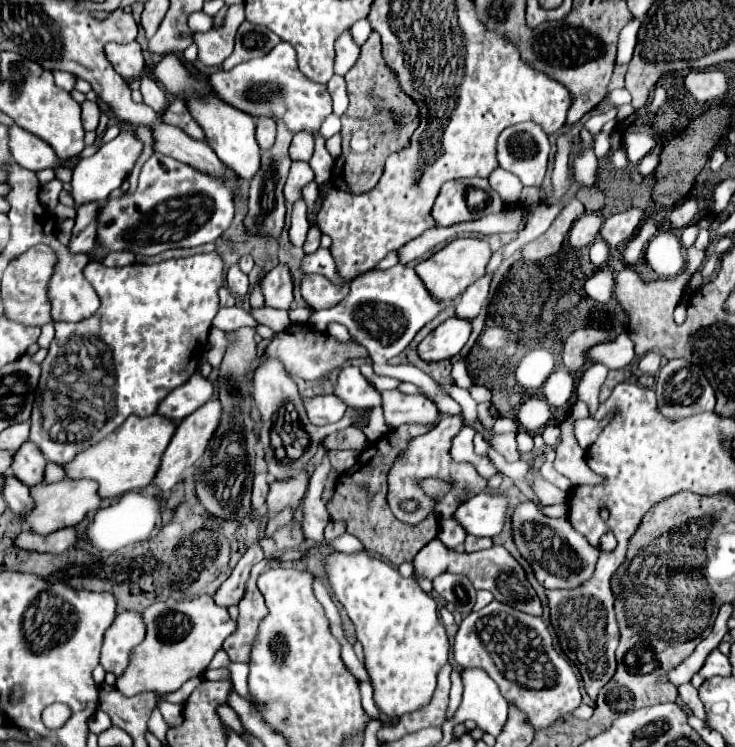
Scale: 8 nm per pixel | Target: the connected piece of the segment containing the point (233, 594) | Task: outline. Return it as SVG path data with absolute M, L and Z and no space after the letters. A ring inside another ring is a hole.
M255 542L255 544L247 550L247 554L237 562L235 570L231 572L231 576L221 584L221 588L219 588L217 594L215 594L215 602L217 602L217 604L225 604L227 608L233 606L233 604L239 604L239 600L241 600L243 594L245 594L245 582L247 582L247 578L249 578L249 572L251 572L251 568L253 568L259 560L263 560L263 552L261 552L259 542Z

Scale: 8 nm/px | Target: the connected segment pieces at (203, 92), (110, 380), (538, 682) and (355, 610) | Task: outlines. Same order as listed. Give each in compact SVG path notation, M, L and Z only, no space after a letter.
M167 54L163 56L151 76L161 84L165 86L165 90L175 96L175 98L181 98L187 106L187 110L191 112L191 116L195 118L195 122L203 128L205 132L205 142L213 148L213 152L217 154L217 158L235 168L235 174L239 174L241 178L247 178L251 180L251 176L259 170L259 160L261 160L261 150L259 150L259 144L255 140L255 120L251 114L239 110L239 108L233 108L231 104L223 102L211 88L211 84L207 82L209 78L199 74L191 64L187 64L179 54Z
M217 252L123 268L107 268L93 260L85 266L83 274L95 288L101 306L87 320L53 324L55 340L49 346L47 358L41 362L41 378L31 414L29 440L35 442L49 460L61 466L83 448L89 448L119 428L127 416L155 414L159 402L195 374L197 364L207 350L211 320L219 310L217 292L223 286L225 264Z
M493 600L483 610L463 618L453 638L451 654L455 664L463 670L485 670L497 682L503 698L519 708L535 730L549 728L557 718L573 712L581 704L579 680L569 660L555 652L553 638L539 616L519 612Z
M335 550L325 556L325 572L333 596L347 610L349 618L355 624L357 640L363 644L365 668L373 680L377 708L389 718L399 718L407 712L419 710L425 704L429 704L437 686L437 672L449 660L449 640L437 616L435 600L429 594L425 594L413 578L403 578L397 572L397 568L375 558L369 550L353 554Z

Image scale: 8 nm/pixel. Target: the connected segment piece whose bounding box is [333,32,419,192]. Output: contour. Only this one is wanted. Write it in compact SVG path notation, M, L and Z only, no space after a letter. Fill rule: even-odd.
M371 32L367 42L361 46L361 56L357 64L345 74L349 108L341 116L343 128L343 166L335 168L335 184L347 192L365 192L371 190L381 174L389 154L403 150L409 144L411 134L419 126L419 108L415 102L405 96L399 88L397 76L391 74L389 66L381 54L381 40L377 32Z

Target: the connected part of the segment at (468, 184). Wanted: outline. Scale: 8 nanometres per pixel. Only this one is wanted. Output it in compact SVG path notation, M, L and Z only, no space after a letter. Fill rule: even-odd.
M459 178L459 180L449 180L441 186L439 196L435 198L435 204L431 208L431 216L437 222L437 226L451 226L457 222L469 222L469 220L479 220L485 214L491 212L501 212L505 204L491 192L491 186L483 178ZM469 188L479 188L487 194L485 208L469 208L467 206L467 190Z

